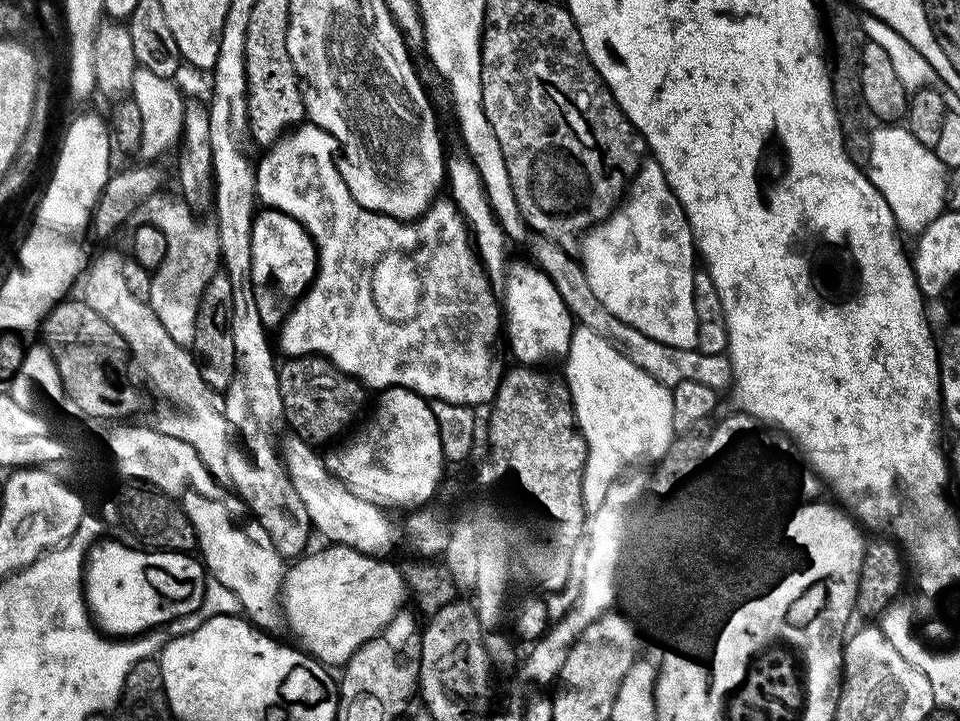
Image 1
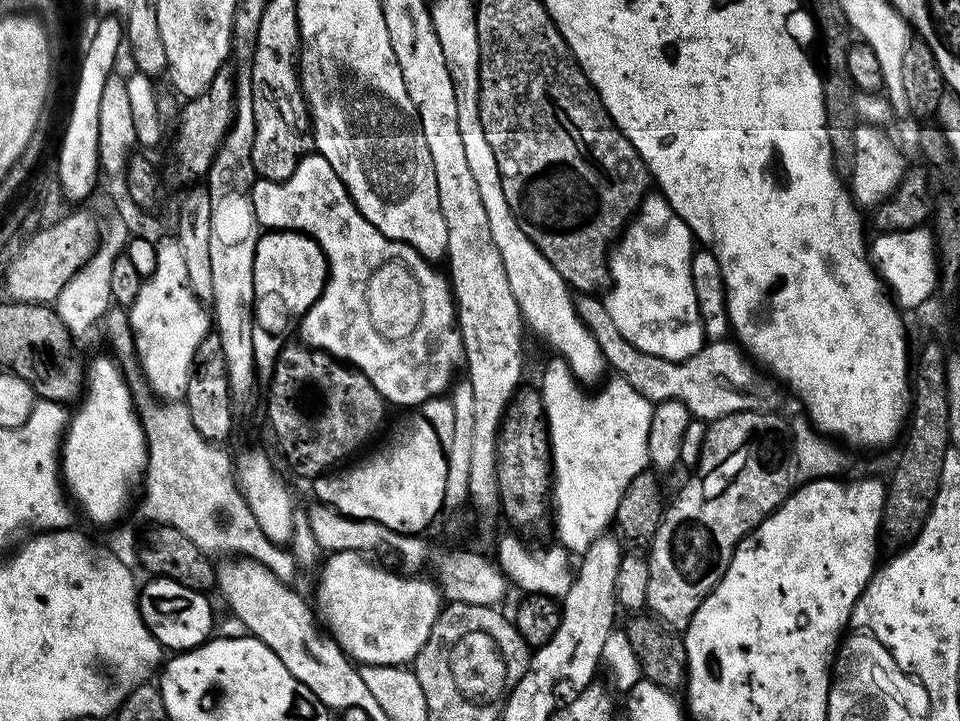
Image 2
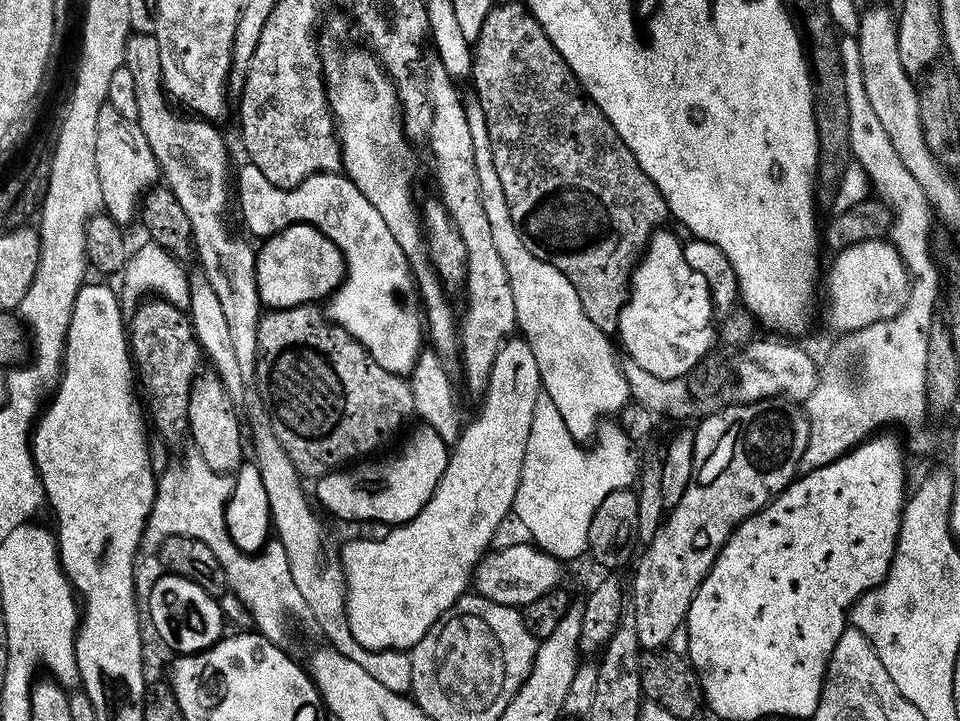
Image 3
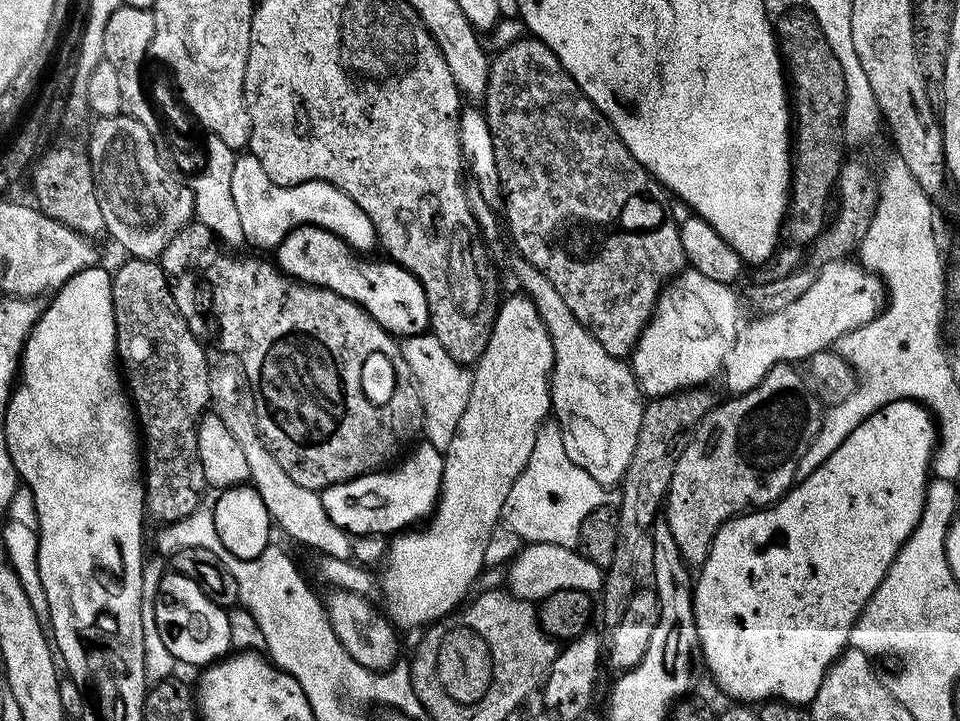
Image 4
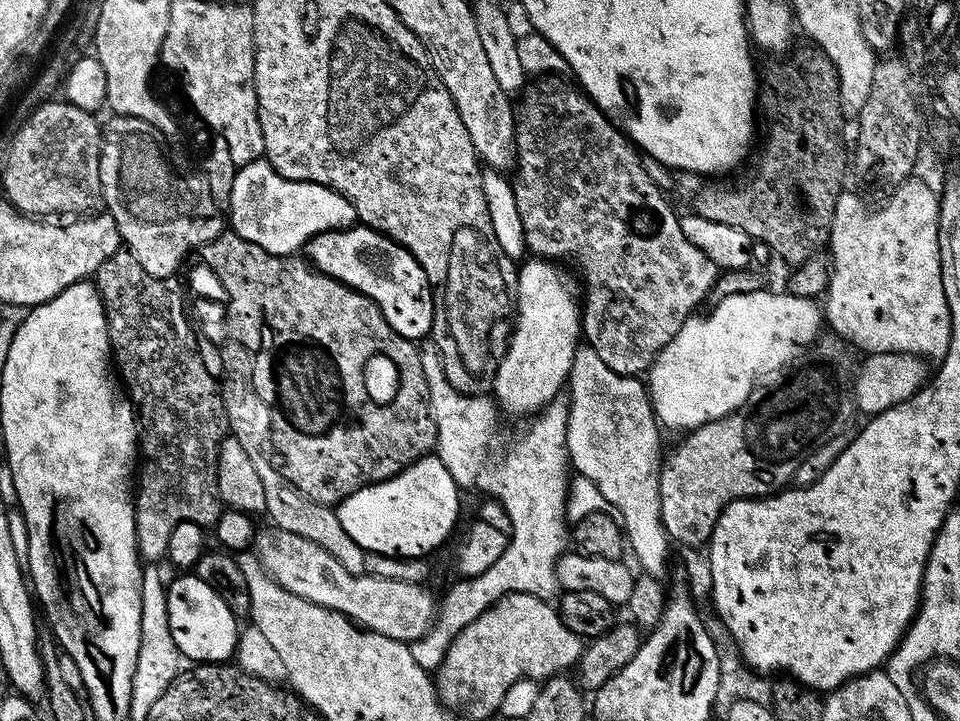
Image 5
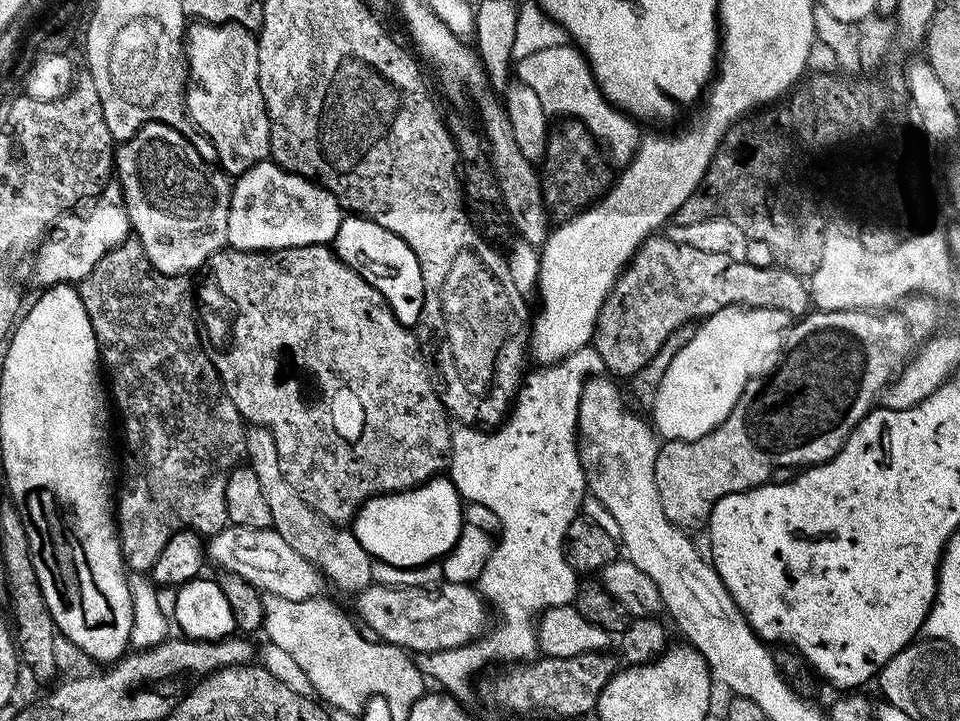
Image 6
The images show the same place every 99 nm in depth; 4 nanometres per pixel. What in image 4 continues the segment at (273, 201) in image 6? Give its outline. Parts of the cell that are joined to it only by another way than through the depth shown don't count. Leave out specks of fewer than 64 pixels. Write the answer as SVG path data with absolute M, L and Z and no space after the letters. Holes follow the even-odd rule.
M244 152L236 157L230 186L233 187L234 204L241 215L244 238L249 245L252 243L272 250L293 229L304 224L316 224L319 228L325 228L342 237L361 254L371 253L368 251L377 247L374 222L366 218L366 214L352 201L352 197L342 194L342 190L338 190L333 184L311 180L284 188L269 178L261 163L251 153Z

